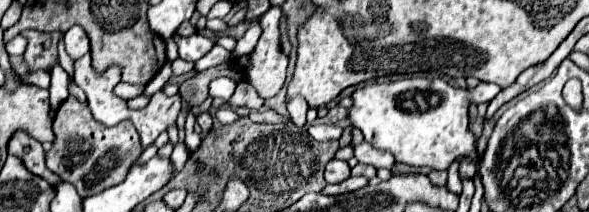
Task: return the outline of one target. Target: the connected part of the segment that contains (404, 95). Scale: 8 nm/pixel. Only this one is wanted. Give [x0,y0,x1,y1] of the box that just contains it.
[347,78,501,170]

